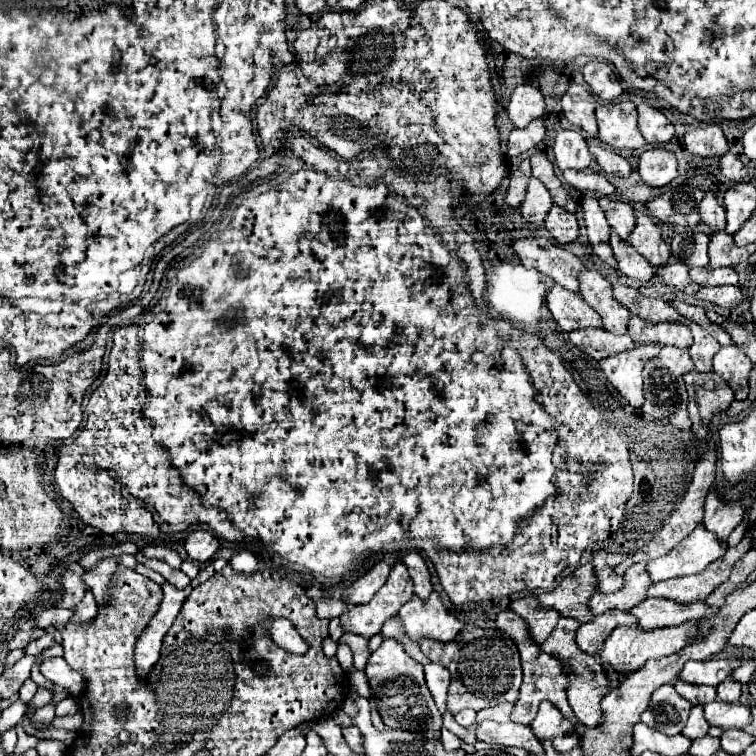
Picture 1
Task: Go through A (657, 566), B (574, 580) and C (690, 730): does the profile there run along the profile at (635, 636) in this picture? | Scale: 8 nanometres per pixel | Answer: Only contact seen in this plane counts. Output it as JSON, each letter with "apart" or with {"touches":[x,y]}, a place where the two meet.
{"A":"apart","B":"apart","C":"apart"}

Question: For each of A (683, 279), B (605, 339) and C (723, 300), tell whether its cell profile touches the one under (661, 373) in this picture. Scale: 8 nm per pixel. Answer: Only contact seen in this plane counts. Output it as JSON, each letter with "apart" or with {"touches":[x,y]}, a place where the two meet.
{"A":"apart","B":"apart","C":"apart"}

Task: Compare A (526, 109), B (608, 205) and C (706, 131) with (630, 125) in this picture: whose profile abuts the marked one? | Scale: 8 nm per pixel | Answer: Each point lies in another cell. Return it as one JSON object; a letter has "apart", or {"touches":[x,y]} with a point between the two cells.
{"A":"apart","B":"apart","C":"apart"}

